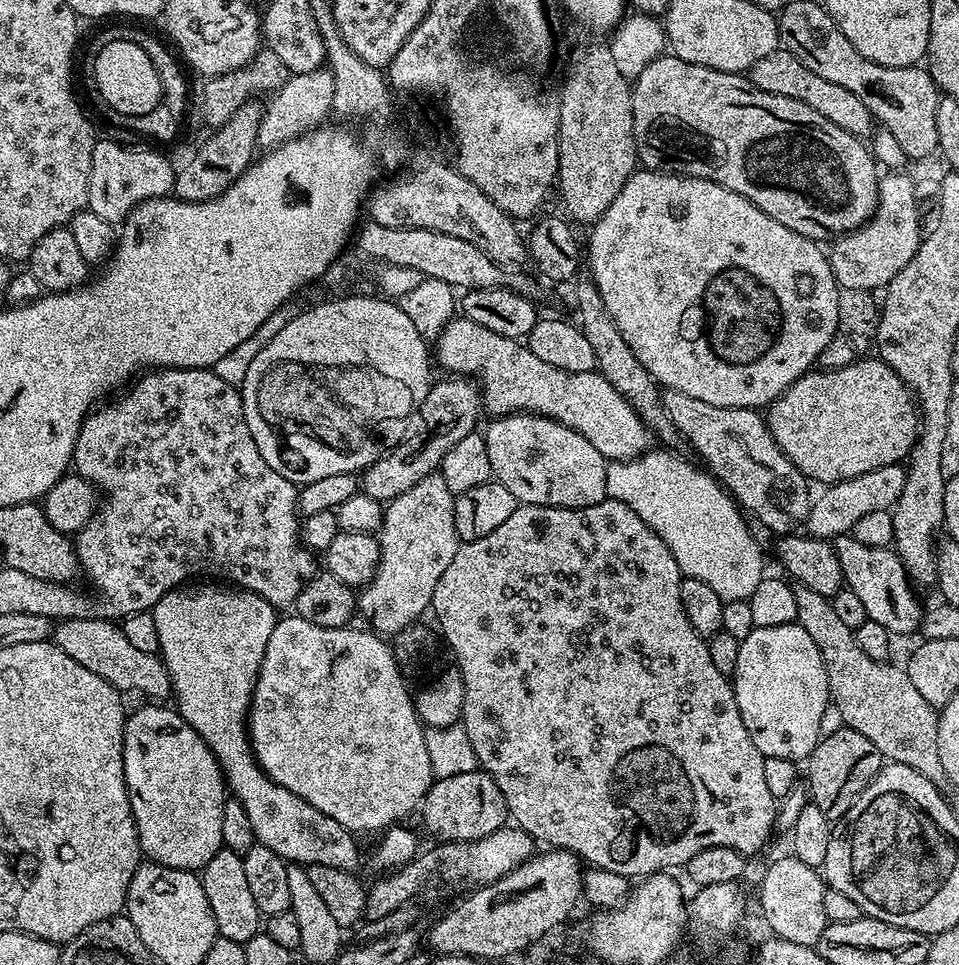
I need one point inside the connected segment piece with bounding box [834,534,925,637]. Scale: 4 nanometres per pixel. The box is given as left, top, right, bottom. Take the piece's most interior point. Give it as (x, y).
(876, 574)

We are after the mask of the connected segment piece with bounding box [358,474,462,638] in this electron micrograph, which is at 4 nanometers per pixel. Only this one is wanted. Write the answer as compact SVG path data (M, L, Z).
M439 474L422 478L422 482L410 486L406 494L387 501L378 531L378 570L370 583L358 592L359 615L364 615L372 623L369 624L371 631L381 637L392 638L395 632L400 634L411 629L411 624L429 611L434 586L438 586L438 578L442 578L462 543L454 526L455 501L456 496Z

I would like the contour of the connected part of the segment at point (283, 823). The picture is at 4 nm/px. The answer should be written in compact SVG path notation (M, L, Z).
M200 582L197 584L200 584L197 588L188 588L192 586L173 588L172 591L166 593L166 595L150 609L152 617L154 618L154 626L158 630L158 642L160 643L158 655L160 659L164 661L166 670L172 679L172 696L174 697L174 707L176 711L179 712L181 718L202 737L206 742L206 746L210 746L210 750L216 755L216 759L220 761L220 770L224 773L224 783L227 791L231 793L235 800L242 802L243 808L246 809L246 814L249 815L250 822L254 825L254 834L256 835L257 844L270 846L270 850L274 850L274 854L278 854L292 866L317 864L318 866L334 866L338 870L346 870L347 872L356 872L360 864L360 848L356 845L357 837L338 822L334 822L334 818L326 818L326 814L322 814L322 810L314 810L314 806L310 806L310 802L306 802L306 798L298 798L298 794L290 794L290 790L286 790L282 786L275 784L275 782L261 770L260 764L256 761L256 755L252 753L252 741L248 735L248 714L252 707L252 692L256 689L256 679L260 673L262 658L266 654L266 642L270 642L270 634L274 634L274 626L278 619L277 609L273 608L270 602L266 602L266 598L262 598L253 592L237 590L232 586L220 586L224 588L215 588L215 586L212 585L215 583L212 582Z

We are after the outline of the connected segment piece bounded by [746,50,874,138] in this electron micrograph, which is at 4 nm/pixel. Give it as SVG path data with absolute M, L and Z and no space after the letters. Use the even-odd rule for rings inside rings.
M783 50L771 52L766 58L762 58L762 62L754 62L754 66L748 69L746 75L751 84L758 86L758 90L766 90L766 94L778 94L782 98L794 98L798 102L806 102L810 110L818 110L822 118L830 118L834 126L842 126L842 130L850 134L861 138L873 135L874 121L870 110L866 110L866 105L857 96L850 94L850 90L837 86L835 82L830 82L818 74L813 74L808 67L802 66L802 62L798 62L798 58L794 58L794 54Z

